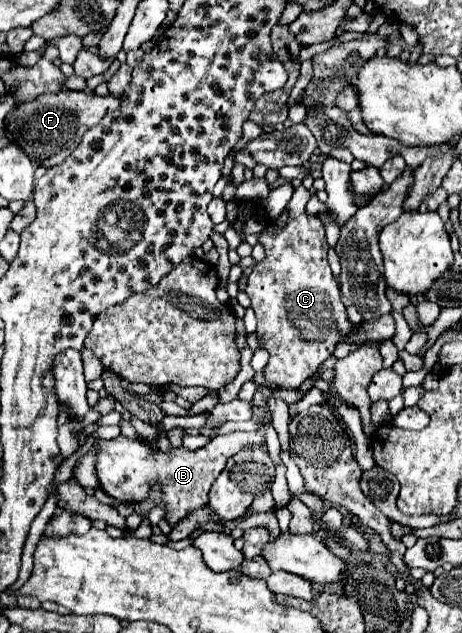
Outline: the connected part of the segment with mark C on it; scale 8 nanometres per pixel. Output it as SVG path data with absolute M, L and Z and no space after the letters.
M295 187L285 207L287 223L283 227L271 223L261 231L263 235L259 233L265 259L253 267L245 289L257 315L259 343L271 355L265 377L281 389L299 387L313 375L331 357L339 335L345 335L353 327L341 301L339 283L327 263L329 245L325 241L325 227L319 217L305 211L309 197L311 193L305 187Z

